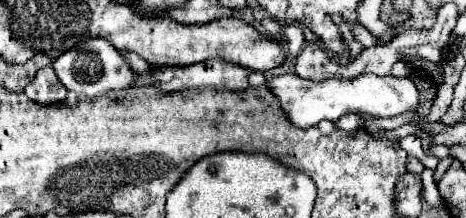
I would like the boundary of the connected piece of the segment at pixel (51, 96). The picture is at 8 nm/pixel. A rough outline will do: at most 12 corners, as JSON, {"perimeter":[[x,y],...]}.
{"perimeter":[[44,67],[24,93],[40,103],[66,99],[56,71]]}

